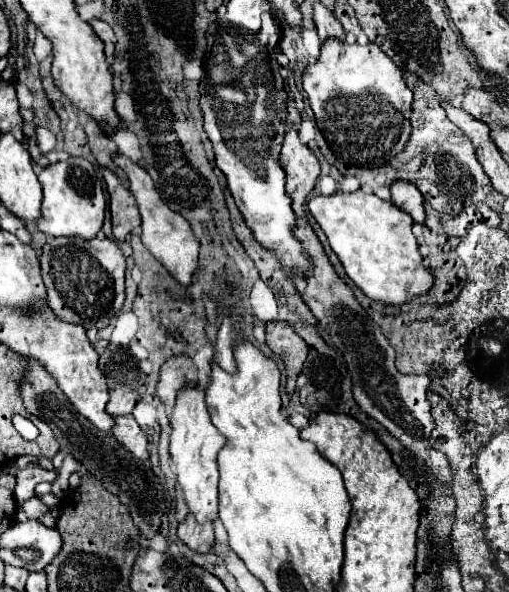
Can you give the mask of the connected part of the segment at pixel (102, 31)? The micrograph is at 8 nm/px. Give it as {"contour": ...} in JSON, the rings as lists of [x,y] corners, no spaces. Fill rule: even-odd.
{"contour":[[[91,19],[89,25],[93,27],[93,31],[95,31],[95,33],[101,37],[101,41],[105,43],[105,55],[111,57],[111,55],[113,55],[113,45],[115,45],[115,33],[113,33],[113,29],[111,29],[105,21],[101,21],[101,19]]]}

